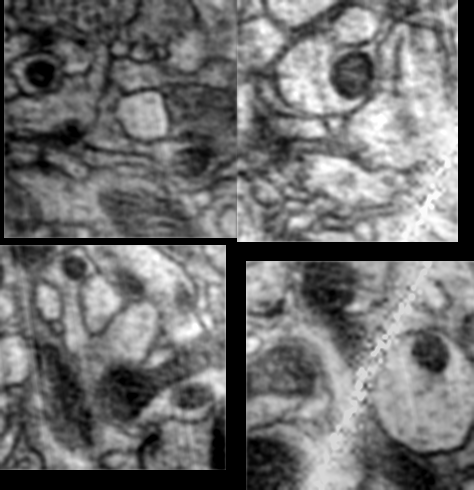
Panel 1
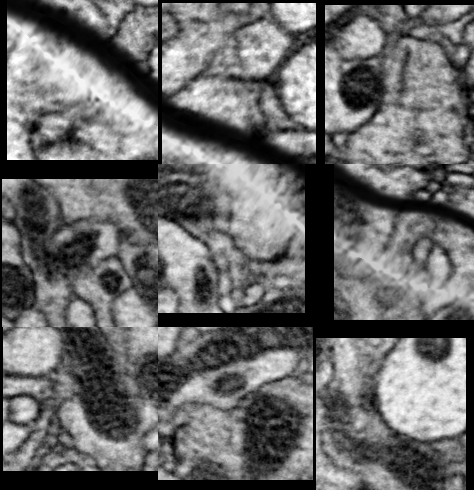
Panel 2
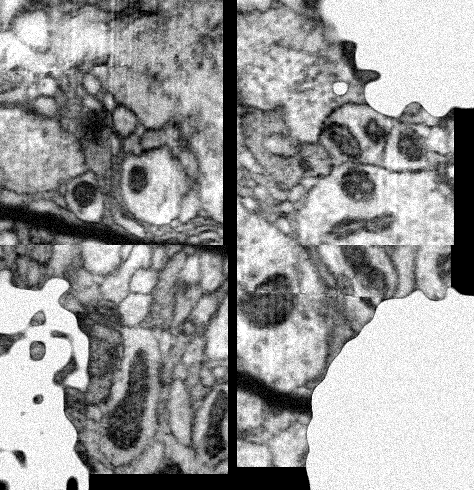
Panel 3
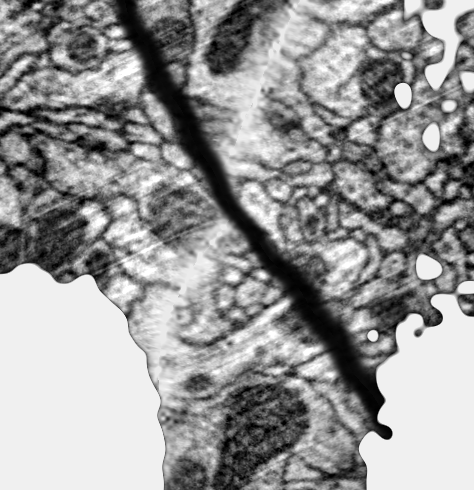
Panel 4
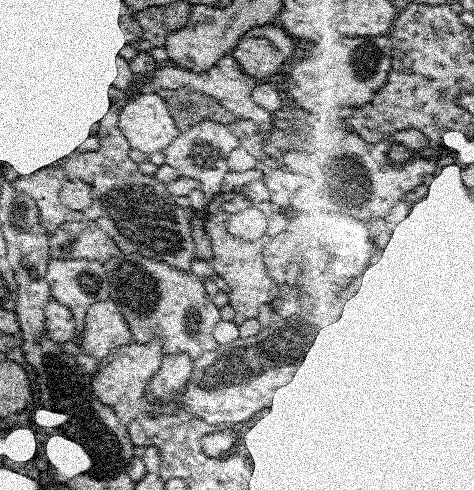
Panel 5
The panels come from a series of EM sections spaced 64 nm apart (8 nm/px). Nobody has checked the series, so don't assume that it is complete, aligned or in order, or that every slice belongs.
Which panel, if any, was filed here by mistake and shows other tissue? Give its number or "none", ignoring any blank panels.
3

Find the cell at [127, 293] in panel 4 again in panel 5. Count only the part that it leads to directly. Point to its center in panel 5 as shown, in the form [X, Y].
[106, 328]

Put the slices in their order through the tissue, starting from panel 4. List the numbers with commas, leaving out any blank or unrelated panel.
4, 1, 2, 5

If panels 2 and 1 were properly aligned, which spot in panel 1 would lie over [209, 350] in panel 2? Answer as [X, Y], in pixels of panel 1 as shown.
[179, 361]

